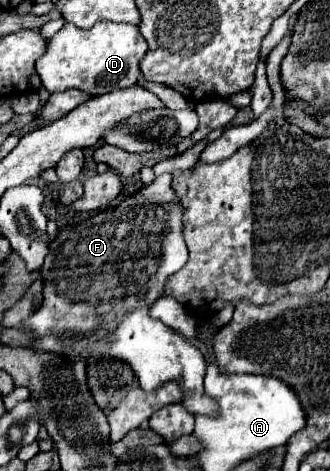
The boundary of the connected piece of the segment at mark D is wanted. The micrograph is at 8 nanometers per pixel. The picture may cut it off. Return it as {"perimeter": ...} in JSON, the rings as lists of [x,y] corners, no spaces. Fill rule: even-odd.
{"perimeter":[[[64,22],[64,26],[48,40],[44,56],[36,60],[36,72],[50,94],[78,88],[90,92],[92,96],[100,96],[116,88],[134,86],[140,78],[138,62],[146,54],[146,50],[148,44],[142,38],[138,26],[96,22],[92,28],[84,30]]]}

